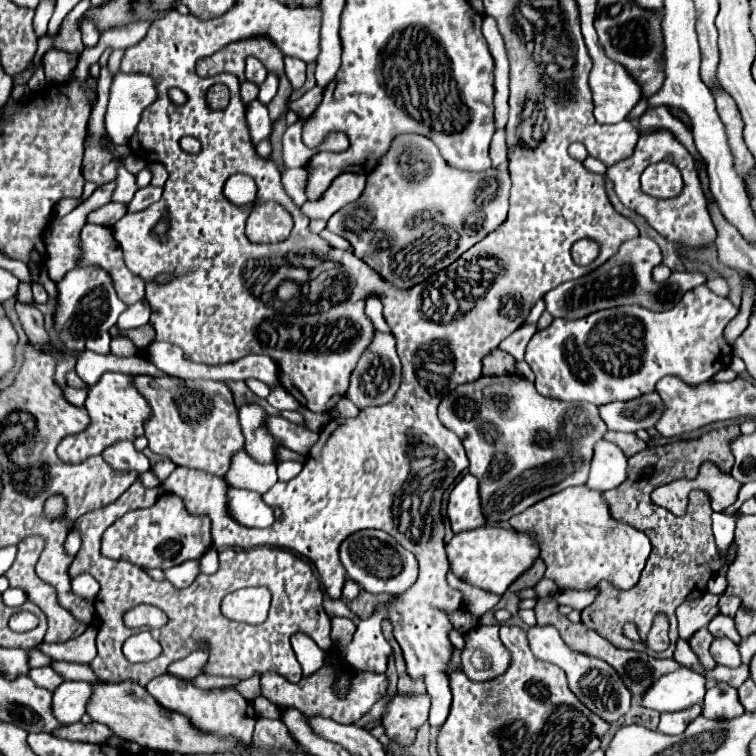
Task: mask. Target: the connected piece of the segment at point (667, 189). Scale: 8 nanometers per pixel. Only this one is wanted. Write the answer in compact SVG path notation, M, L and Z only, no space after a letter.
M670 162L650 164L642 172L642 190L650 196L672 198L682 192L682 174Z

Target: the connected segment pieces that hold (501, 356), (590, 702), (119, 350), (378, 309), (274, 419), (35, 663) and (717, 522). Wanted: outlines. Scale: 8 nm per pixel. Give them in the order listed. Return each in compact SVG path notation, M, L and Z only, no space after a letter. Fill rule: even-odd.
M500 348L490 352L484 360L484 376L498 376L498 374L514 374L514 358Z
M534 626L528 630L528 640L530 640L530 646L532 646L532 652L546 660L546 662L552 662L556 666L560 666L564 672L566 672L566 678L568 678L568 684L570 684L570 690L582 700L582 704L586 704L592 712L596 712L598 716L602 716L606 722L616 722L620 716L624 716L630 708L630 690L624 686L622 678L618 676L618 672L606 664L604 660L600 658L594 658L594 656L588 656L584 652L576 652L572 648L568 648L568 644L562 640L562 636L558 634L558 630L554 626Z
M114 338L112 340L112 354L116 354L116 356L132 356L132 354L136 354L136 346L128 338Z
M376 294L366 300L366 314L370 314L374 326L376 326L380 332L388 332L388 334L390 334L390 326L386 324L386 320L384 320L384 316L382 316L382 302L380 302L380 298L378 298Z
M270 416L270 424L266 424L270 428L270 432L274 432L276 440L282 440L282 444L298 454L308 454L310 448L314 446L314 442L318 440L318 434L298 426L282 416Z
M36 649L30 650L28 655L28 663L31 668L46 666L52 662L51 658Z
M724 512L712 514L712 530L716 536L716 546L722 556L728 552L728 546L734 540L734 528L736 528L734 514L724 514Z

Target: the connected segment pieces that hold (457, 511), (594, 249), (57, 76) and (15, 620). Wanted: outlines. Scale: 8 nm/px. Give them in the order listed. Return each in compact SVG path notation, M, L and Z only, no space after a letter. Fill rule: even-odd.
M466 474L452 490L448 502L448 518L454 532L474 530L486 524L486 516L480 504L478 478L474 478L472 474Z
M578 240L572 246L572 256L574 256L576 264L586 266L586 264L590 264L598 256L598 244L594 244L592 240Z
M48 50L42 58L44 64L44 74L48 82L58 82L58 80L68 80L70 72L74 70L74 60L76 56L62 52L62 50Z
M16 612L12 618L10 618L10 628L14 632L26 632L26 630L32 630L38 626L38 618L30 612Z

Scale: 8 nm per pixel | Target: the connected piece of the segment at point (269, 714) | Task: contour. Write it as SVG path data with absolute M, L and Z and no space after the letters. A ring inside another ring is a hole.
M264 696L254 698L254 708L256 708L256 714L262 718L278 718L280 720L280 708L276 704L272 704L270 700L266 700Z

